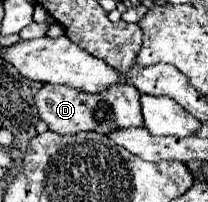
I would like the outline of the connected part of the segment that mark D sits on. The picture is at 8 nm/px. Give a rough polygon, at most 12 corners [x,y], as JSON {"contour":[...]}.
{"contour":[[45,84],[35,96],[57,134],[143,126],[139,90],[85,94]]}

